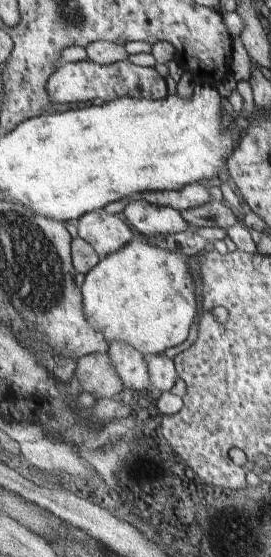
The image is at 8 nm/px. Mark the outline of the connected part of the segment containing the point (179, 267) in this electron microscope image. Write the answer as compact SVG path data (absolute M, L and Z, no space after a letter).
M133 239L116 253L101 258L85 275L81 286L89 322L102 330L108 343L122 340L145 356L164 354L166 349L178 347L188 339L194 321L202 313L198 306L201 288L196 285L201 275L188 263L190 258L195 261L197 257L160 249L140 239Z

